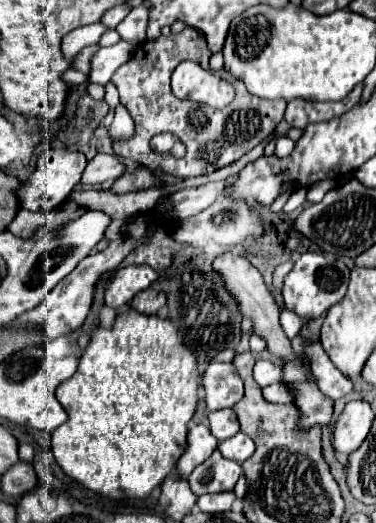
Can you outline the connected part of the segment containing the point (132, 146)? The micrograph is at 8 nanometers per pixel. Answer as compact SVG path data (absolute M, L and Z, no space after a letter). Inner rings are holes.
M185 28L179 34L159 36L155 40L145 40L137 46L135 54L127 64L123 64L111 78L111 82L119 90L121 102L127 106L133 122L135 132L127 140L115 140L113 152L119 158L133 158L141 166L147 166L151 170L165 170L175 176L191 178L201 174L211 174L219 168L225 168L239 160L243 154L253 150L257 144L261 144L283 120L285 100L265 100L259 96L253 96L243 82L221 70L221 78L227 78L227 82L235 88L235 98L229 106L217 110L207 104L191 102L191 100L179 100L171 92L169 76L175 70L175 66L181 60L197 60L203 68L209 68L209 56L207 44L203 34L195 28ZM159 132L173 132L185 146L187 154L183 158L173 158L171 154L161 154L149 146L149 140L153 134Z

